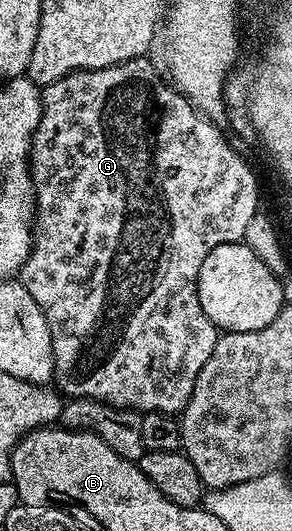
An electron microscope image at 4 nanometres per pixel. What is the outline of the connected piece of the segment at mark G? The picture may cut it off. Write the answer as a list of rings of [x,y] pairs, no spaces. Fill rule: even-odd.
[[[146,57],[103,69],[82,69],[78,73],[69,73],[56,79],[56,83],[45,86],[41,95],[42,118],[30,140],[30,178],[34,181],[32,244],[28,259],[20,270],[20,280],[28,295],[40,303],[44,319],[48,319],[54,356],[53,384],[59,385],[57,388],[70,399],[91,397],[141,414],[181,414],[220,336],[218,328],[210,322],[208,315],[204,315],[204,307],[200,307],[200,267],[204,259],[208,259],[208,251],[224,243],[241,242],[245,238],[248,222],[252,215],[260,211],[258,177],[250,170],[249,163],[226,142],[223,130],[207,121],[186,97],[167,85],[154,72],[152,63]]]

